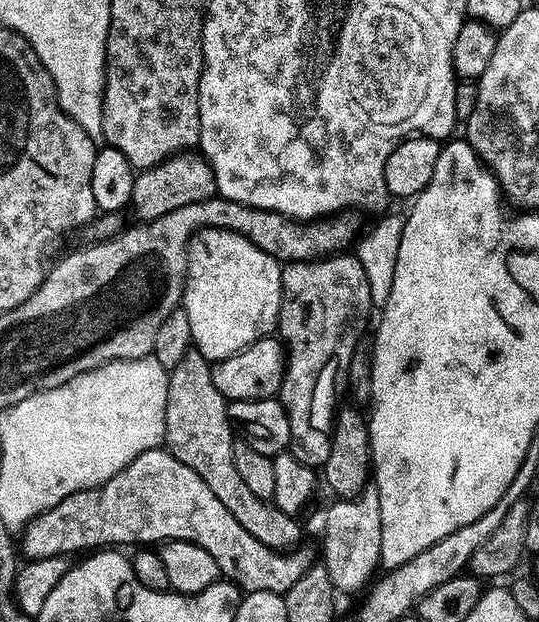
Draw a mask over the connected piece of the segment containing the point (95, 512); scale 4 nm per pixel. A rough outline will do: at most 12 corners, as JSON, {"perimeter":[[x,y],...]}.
{"perimeter":[[163,446],[26,525],[31,560],[184,540],[244,593],[269,556]]}

